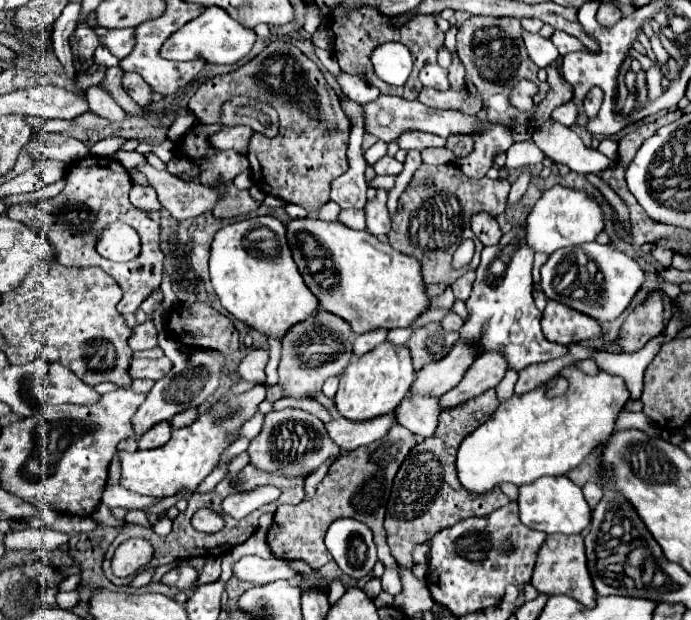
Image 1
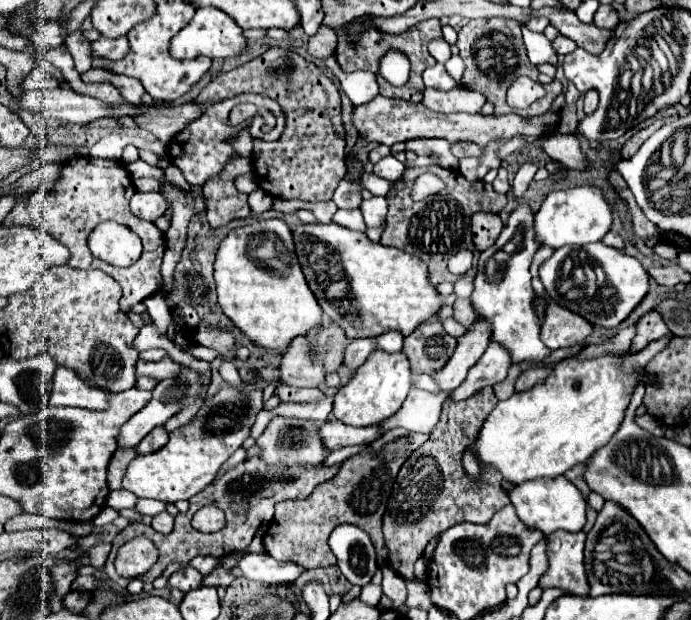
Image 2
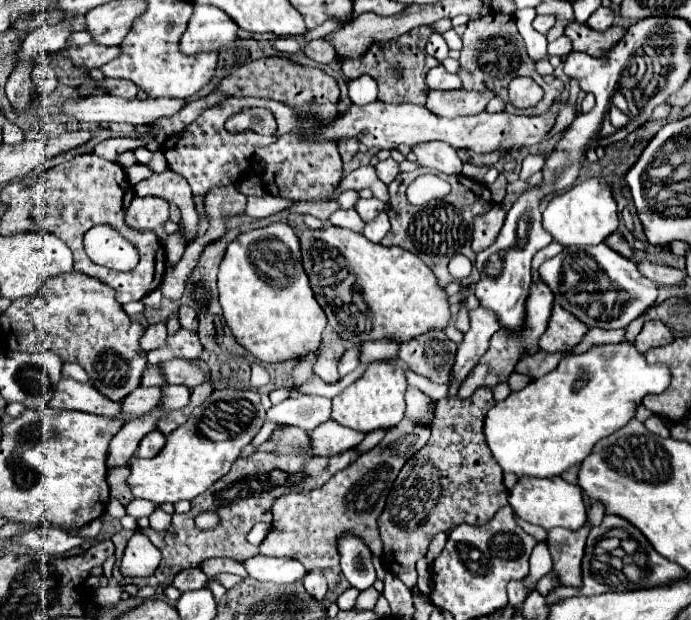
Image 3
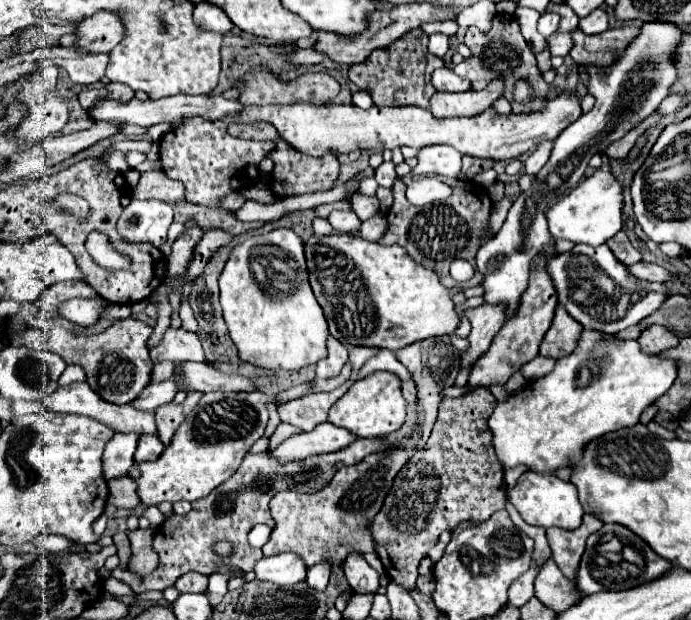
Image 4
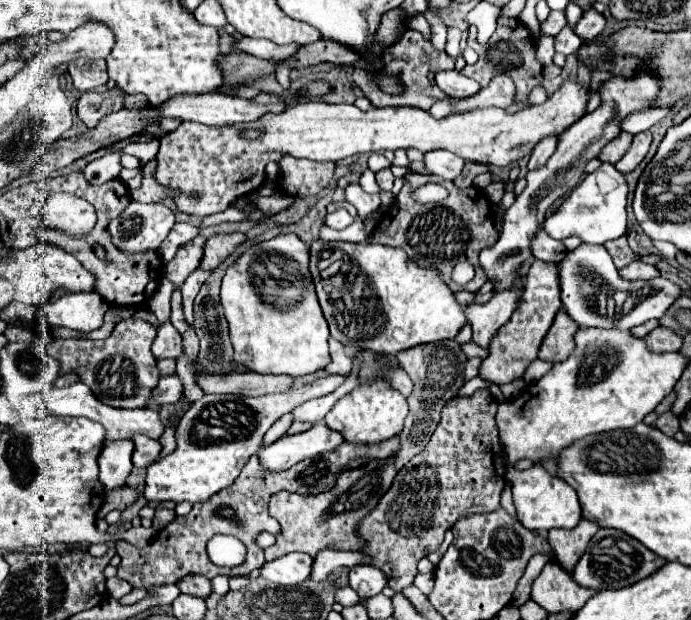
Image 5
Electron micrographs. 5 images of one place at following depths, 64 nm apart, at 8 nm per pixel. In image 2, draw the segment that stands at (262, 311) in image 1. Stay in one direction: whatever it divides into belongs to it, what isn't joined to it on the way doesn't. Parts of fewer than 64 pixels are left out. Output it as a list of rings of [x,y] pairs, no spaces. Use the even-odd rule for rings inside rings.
[[[260,220],[232,230],[216,252],[214,280],[222,312],[262,350],[284,354],[296,336],[308,336],[310,330],[322,326],[324,312],[296,264],[292,230],[282,220]],[[262,246],[274,246],[274,258],[266,258]],[[278,262],[288,266],[284,274],[272,270]]]

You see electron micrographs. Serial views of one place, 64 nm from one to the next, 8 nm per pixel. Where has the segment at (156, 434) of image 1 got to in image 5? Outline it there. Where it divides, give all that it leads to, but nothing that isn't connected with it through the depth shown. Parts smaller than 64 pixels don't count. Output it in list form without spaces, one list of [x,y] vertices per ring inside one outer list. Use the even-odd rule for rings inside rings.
[[[132,436],[132,442],[134,442],[134,452],[132,452],[132,464],[136,468],[146,468],[150,466],[158,456],[160,456],[160,442],[158,440],[152,440],[148,436]]]

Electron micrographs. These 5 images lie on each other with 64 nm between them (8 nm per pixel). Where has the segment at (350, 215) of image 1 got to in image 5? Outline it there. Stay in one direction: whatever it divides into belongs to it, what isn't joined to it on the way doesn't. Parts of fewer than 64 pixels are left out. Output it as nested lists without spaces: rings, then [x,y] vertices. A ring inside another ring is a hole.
[[[342,208],[332,212],[332,214],[326,214],[326,218],[324,218],[324,224],[334,228],[334,230],[342,230],[342,228],[350,226],[352,222],[354,222],[354,218],[346,210],[342,210]]]

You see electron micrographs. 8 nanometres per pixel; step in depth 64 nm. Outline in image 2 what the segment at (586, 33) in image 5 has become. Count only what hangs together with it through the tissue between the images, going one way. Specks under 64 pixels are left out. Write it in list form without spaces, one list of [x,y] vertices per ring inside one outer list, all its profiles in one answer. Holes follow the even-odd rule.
[[[600,6],[594,14],[594,26],[598,28],[616,28],[618,26],[618,14],[612,6]]]

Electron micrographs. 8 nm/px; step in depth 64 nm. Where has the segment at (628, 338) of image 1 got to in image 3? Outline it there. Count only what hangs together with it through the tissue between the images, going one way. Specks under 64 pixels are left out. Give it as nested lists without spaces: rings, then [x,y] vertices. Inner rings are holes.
[[[646,322],[642,332],[636,336],[634,344],[638,352],[648,352],[650,348],[658,348],[658,346],[666,346],[674,342],[674,334],[662,324],[662,322]]]

